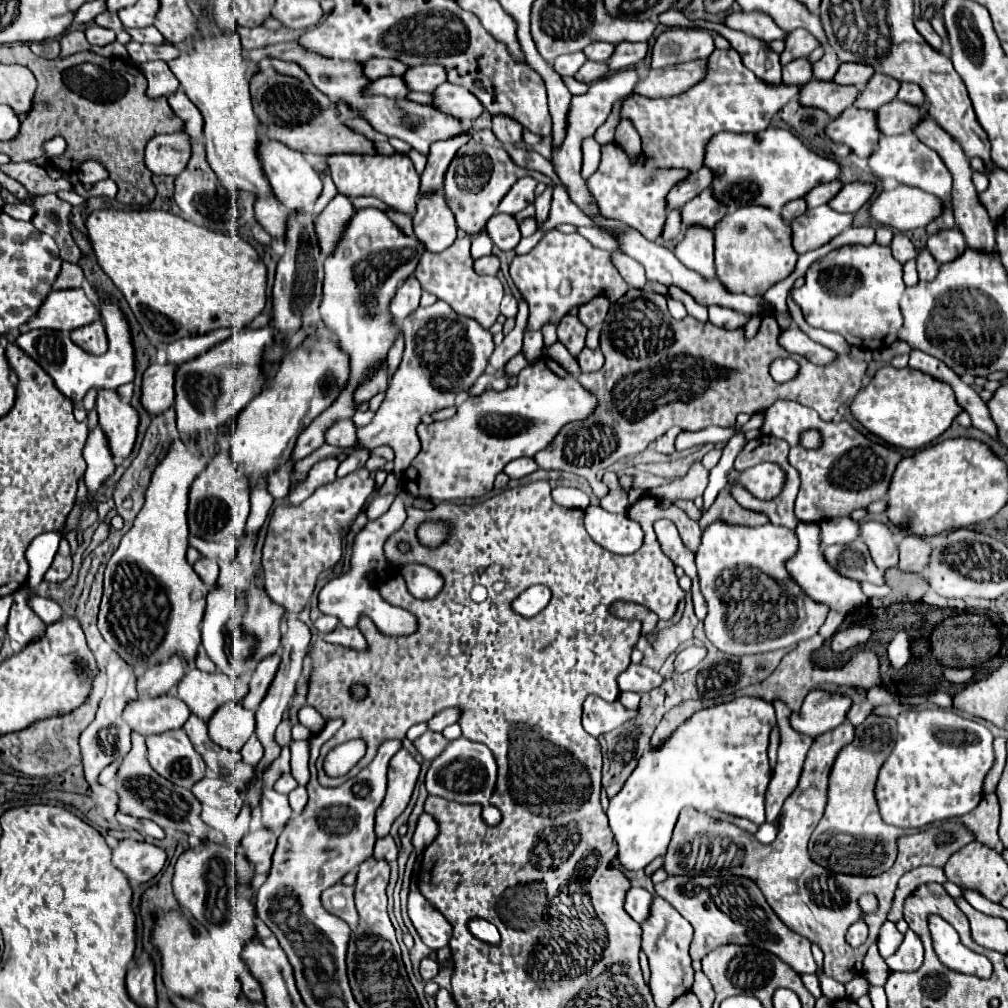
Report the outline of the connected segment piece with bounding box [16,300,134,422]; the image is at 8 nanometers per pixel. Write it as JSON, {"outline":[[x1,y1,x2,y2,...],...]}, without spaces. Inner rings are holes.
{"outline":[[102,300,100,306,104,308,106,320,114,320,112,338,110,338,110,350,102,356,86,354,82,348,76,348,74,342,70,342,68,332,56,332,56,330,28,330,22,332,16,338,16,344,34,358,56,382,58,390,68,396,74,402,74,416,78,422,86,420,86,410,82,406,82,398,90,388,118,388,122,384,128,384,134,380,132,370,132,338,128,336,128,320,122,314,120,306,114,306,110,300]]}

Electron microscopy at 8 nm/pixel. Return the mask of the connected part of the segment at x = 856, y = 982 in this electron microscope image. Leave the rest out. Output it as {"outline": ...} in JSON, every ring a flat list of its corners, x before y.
{"outline":[[858,974,855,976,849,983,845,985,846,989,846,997,856,1001,861,996,866,995,868,993,870,983,863,976]]}

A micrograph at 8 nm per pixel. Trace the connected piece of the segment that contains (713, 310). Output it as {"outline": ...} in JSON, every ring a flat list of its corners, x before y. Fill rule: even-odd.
{"outline":[[708,306,708,318,712,324,734,330,746,324,746,316,738,314,738,310,730,310,730,308,722,308,722,306]]}

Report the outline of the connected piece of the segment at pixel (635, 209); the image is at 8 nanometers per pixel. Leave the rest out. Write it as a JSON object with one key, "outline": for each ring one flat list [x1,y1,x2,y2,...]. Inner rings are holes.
{"outline":[[618,142,604,144,600,166,588,178,588,190,598,212,602,212,604,218,626,222,626,226,638,230,646,240,658,240,662,236,664,222,668,216,666,196,690,172,688,170,664,172,658,168,652,168,646,160,648,158,642,152,632,160]]}

